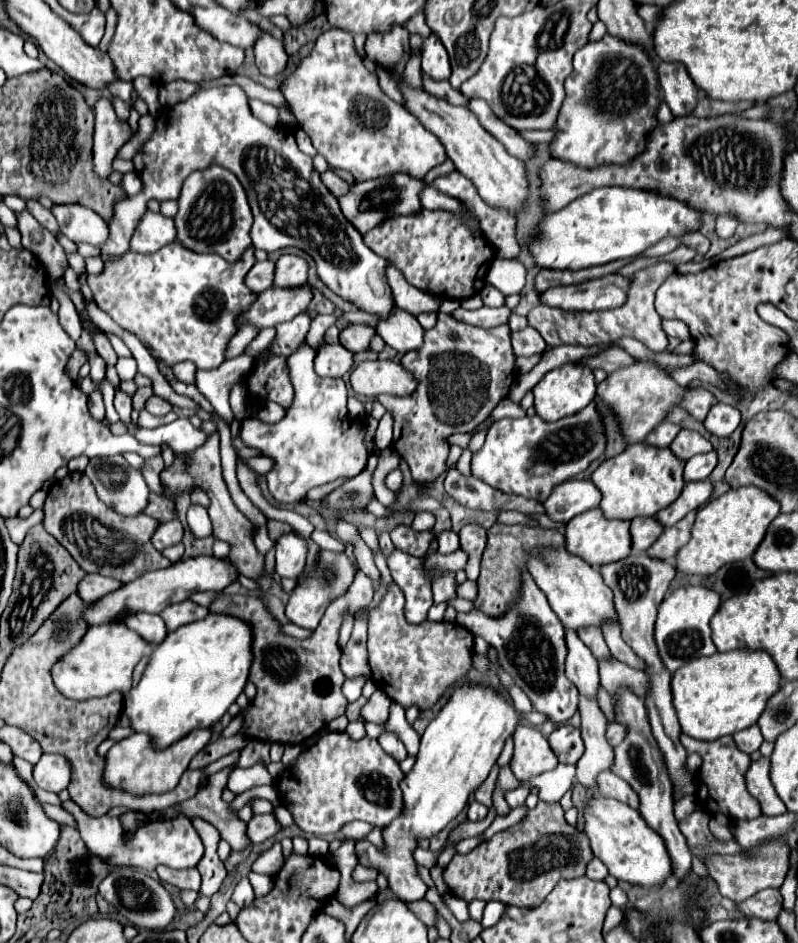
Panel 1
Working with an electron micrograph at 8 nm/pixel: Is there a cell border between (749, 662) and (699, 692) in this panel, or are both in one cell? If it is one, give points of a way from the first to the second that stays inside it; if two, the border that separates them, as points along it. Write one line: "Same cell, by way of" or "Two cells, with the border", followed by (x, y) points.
Same cell, by way of (727, 680)

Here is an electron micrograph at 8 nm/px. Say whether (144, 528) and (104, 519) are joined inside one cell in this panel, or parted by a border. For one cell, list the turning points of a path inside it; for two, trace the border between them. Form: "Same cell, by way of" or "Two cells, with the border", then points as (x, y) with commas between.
Same cell, by way of (123, 527)

